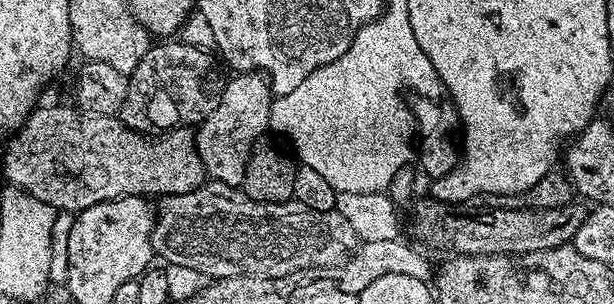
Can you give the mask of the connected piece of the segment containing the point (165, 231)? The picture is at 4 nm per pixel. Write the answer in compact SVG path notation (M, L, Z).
M213 180L207 181L205 184L198 186L195 190L191 190L188 194L167 194L161 199L162 202L156 206L156 221L154 224L154 231L150 237L150 243L154 245L154 253L160 259L163 258L163 263L171 266L183 266L184 268L192 268L196 272L200 272L207 279L217 280L220 278L238 278L248 276L248 272L256 272L256 268L260 266L260 270L272 270L278 266L278 270L287 270L289 274L298 274L302 270L314 270L317 266L327 266L333 268L343 261L359 245L360 239L356 231L353 230L352 225L348 224L348 220L344 216L338 214L337 209L328 212L318 212L313 208L305 207L304 204L291 200L289 202L257 202L252 200L246 194L246 191L237 187L229 186L223 182L216 182Z

